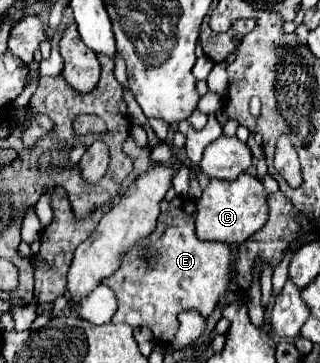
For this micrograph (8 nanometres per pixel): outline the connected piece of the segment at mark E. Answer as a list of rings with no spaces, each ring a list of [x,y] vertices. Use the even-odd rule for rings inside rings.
[[[176,197],[174,201],[162,201],[162,211],[158,217],[158,227],[154,233],[136,243],[126,255],[120,269],[104,279],[104,283],[116,293],[118,311],[112,317],[112,323],[128,323],[130,327],[148,327],[154,333],[156,343],[164,345],[170,343],[178,329],[180,321],[178,315],[182,311],[198,311],[202,317],[210,317],[214,307],[218,305],[220,297],[226,295],[228,285],[232,281],[232,249],[228,243],[204,243],[198,241],[194,233],[194,219],[196,219],[196,203],[188,197]]]

